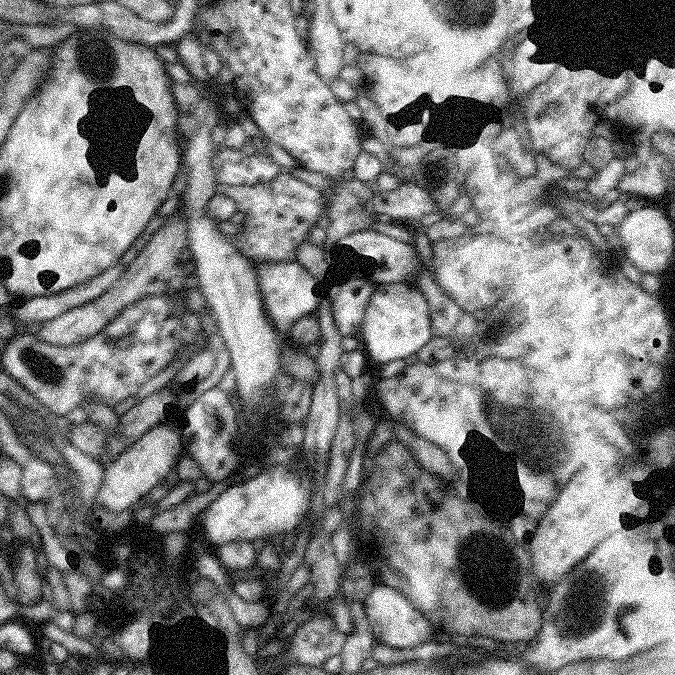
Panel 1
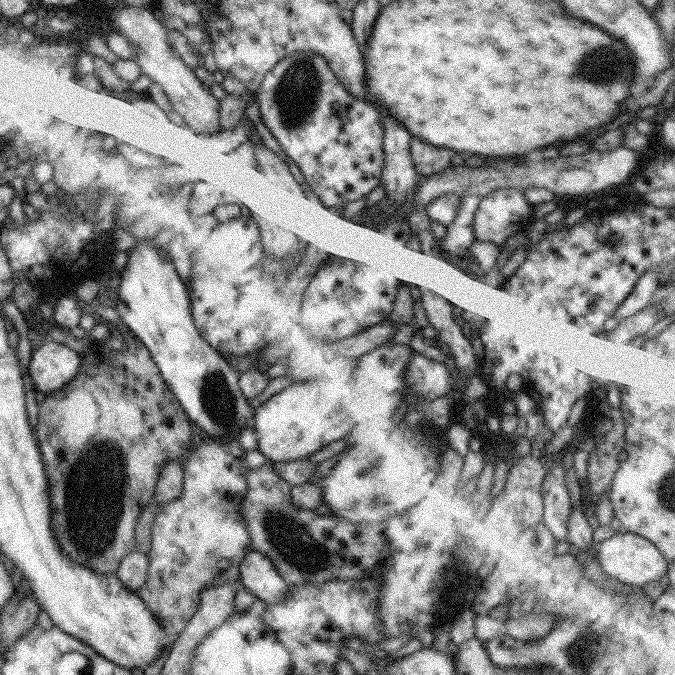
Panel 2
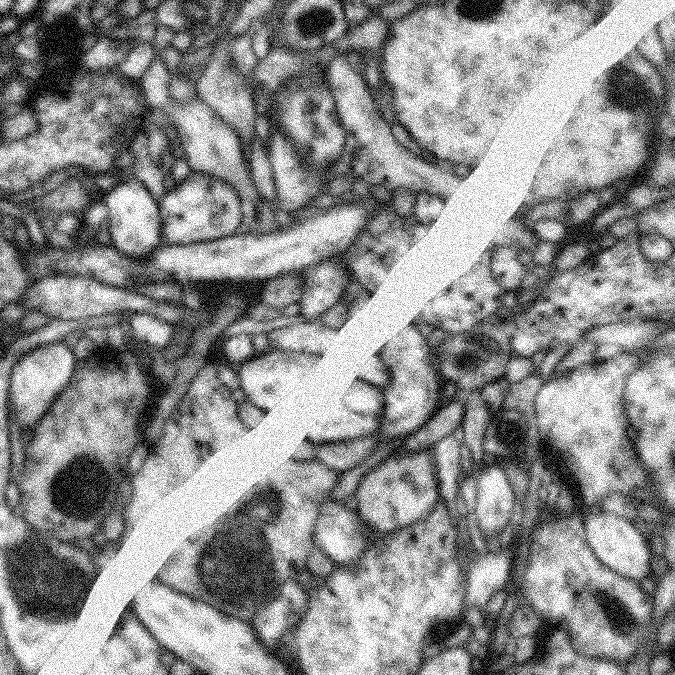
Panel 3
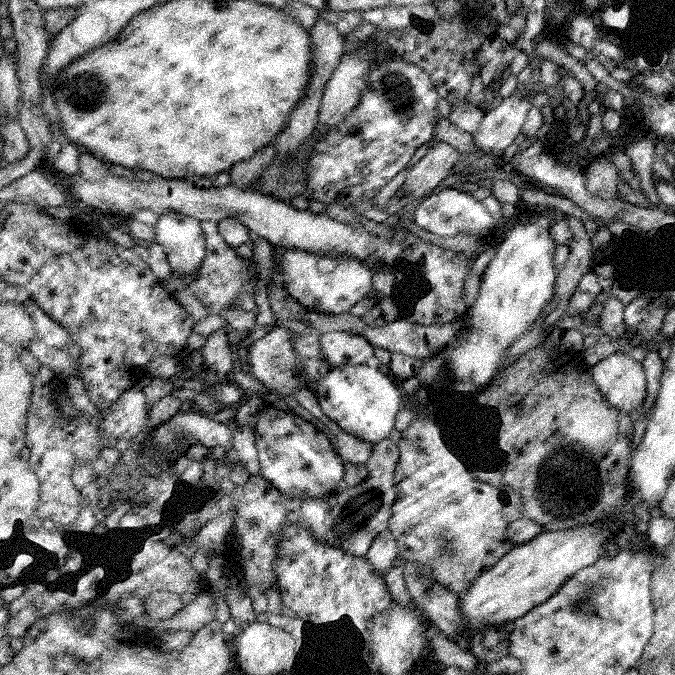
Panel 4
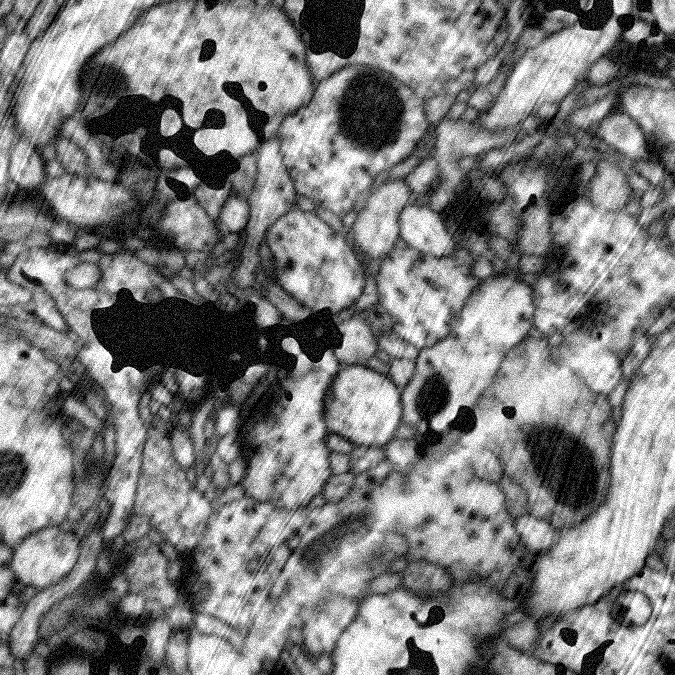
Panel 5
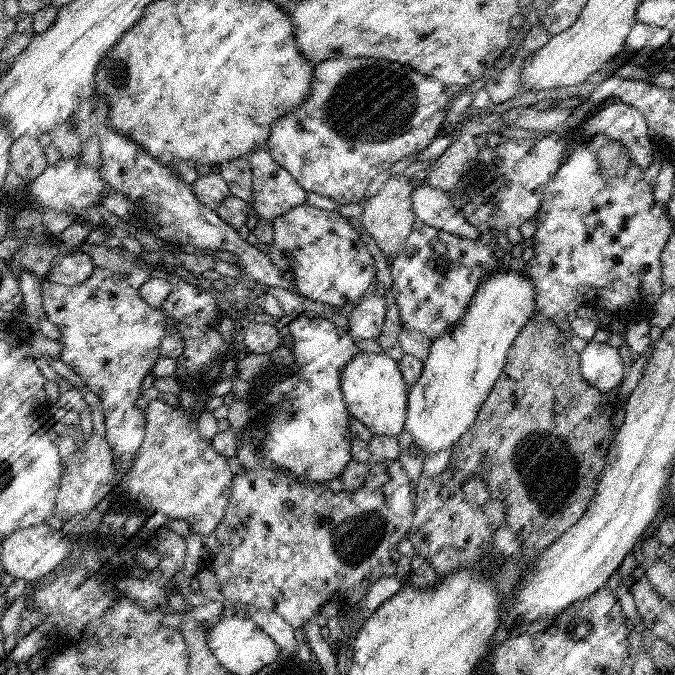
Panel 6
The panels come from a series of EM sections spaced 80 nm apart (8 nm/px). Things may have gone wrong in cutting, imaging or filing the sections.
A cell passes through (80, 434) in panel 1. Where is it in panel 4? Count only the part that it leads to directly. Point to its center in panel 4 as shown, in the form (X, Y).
(469, 117)

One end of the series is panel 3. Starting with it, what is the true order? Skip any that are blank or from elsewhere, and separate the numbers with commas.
3, 1, 4, 2, 5, 6

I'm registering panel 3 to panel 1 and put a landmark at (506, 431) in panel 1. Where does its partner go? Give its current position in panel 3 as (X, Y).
(238, 537)

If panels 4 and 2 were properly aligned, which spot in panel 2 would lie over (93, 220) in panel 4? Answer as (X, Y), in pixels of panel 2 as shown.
(595, 202)

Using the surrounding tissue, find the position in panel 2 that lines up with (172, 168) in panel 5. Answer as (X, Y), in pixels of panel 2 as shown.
(513, 152)

